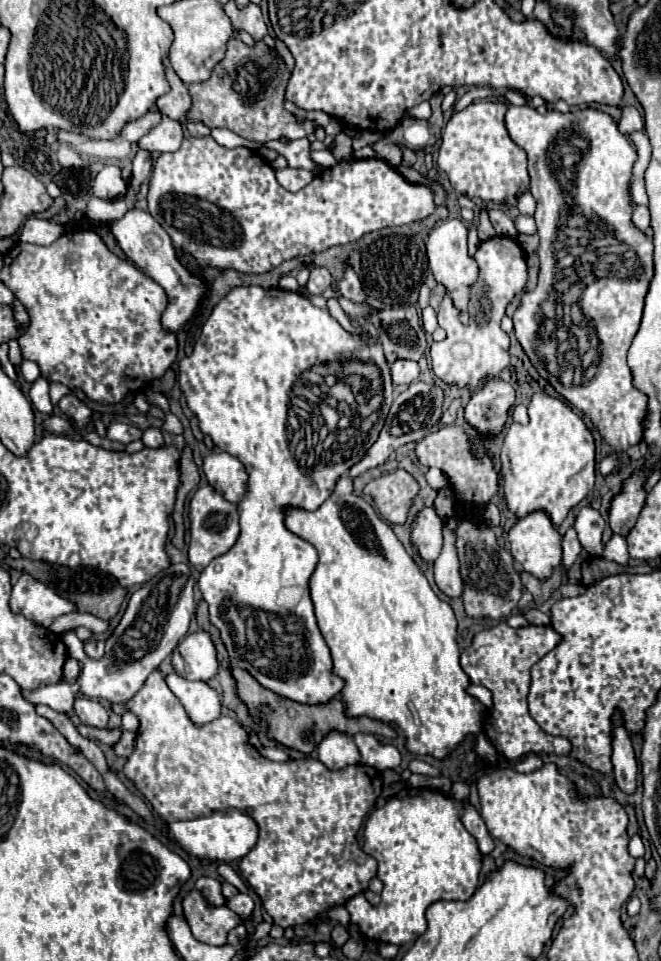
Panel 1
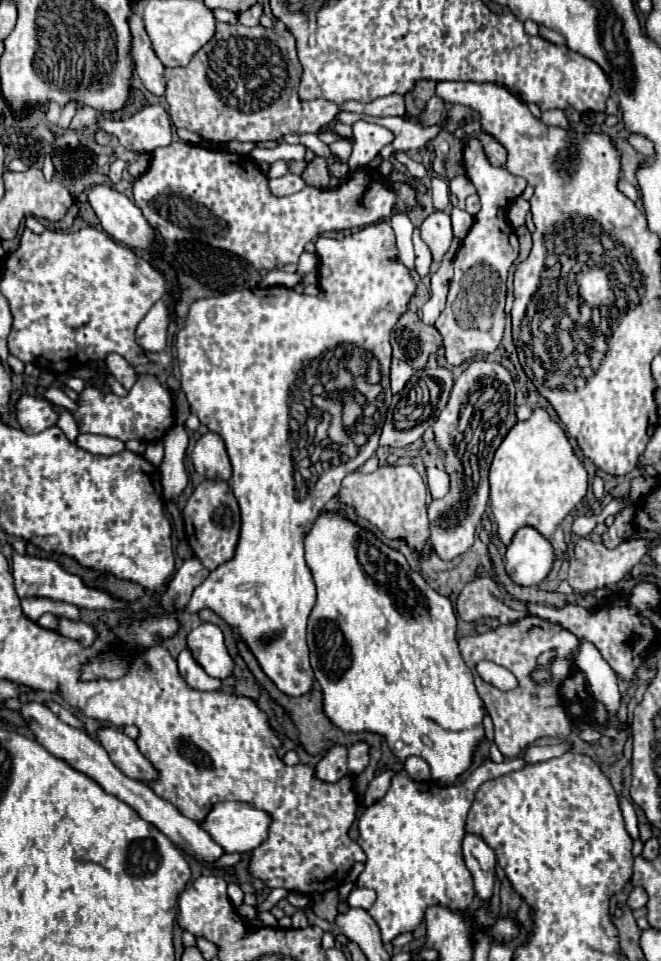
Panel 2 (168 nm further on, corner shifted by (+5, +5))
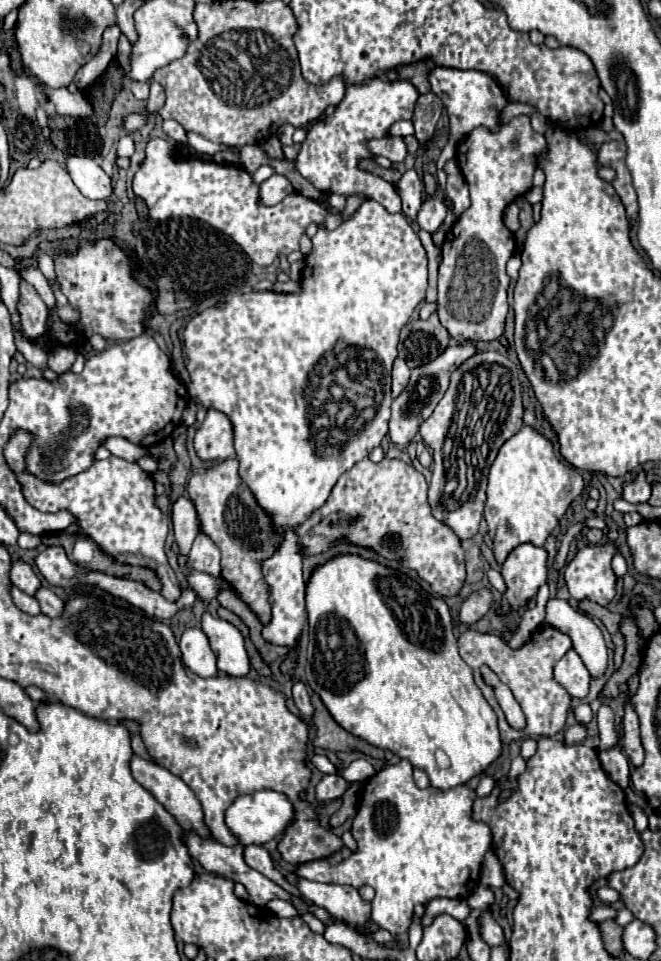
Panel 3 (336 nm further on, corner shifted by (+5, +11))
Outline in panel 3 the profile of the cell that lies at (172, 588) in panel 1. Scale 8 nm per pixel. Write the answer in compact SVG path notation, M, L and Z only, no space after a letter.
M202 531L198 533L198 537L188 553L186 565L194 571L202 571L202 573L208 573L214 577L220 575L220 551L212 543L212 539L206 537Z

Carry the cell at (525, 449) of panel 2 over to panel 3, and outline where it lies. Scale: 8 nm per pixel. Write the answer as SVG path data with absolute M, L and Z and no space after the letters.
M522 425L522 429L500 447L488 473L484 517L488 523L488 535L494 541L496 561L504 563L508 553L520 543L542 547L582 489L582 475L556 455L552 441L534 427Z

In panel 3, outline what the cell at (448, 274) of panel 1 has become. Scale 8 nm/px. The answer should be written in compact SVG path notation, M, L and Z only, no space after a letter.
M430 197L430 199L426 199L422 203L422 209L418 213L420 229L424 229L424 231L434 235L436 231L440 231L444 219L446 219L446 207L444 207L444 203L440 199Z

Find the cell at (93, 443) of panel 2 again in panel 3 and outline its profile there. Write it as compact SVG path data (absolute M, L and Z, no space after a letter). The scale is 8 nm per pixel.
M106 437L104 439L104 447L116 455L116 457L122 457L126 461L138 461L142 455L146 455L148 451L144 447L138 447L134 443L130 443L128 439L124 437Z

